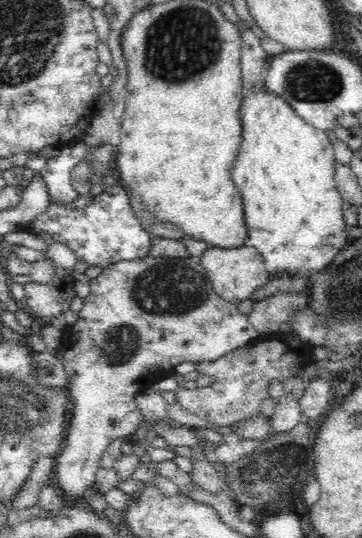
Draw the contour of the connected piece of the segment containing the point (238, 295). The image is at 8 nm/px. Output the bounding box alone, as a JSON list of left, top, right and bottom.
[199,243,269,304]

